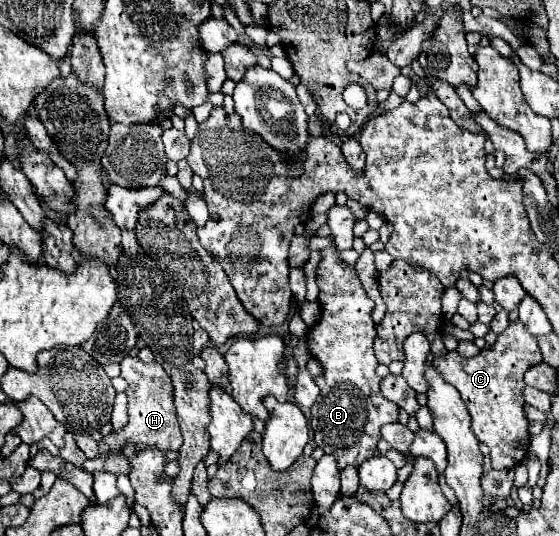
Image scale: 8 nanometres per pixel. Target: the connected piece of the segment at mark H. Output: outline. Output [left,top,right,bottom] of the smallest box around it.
[99,356,183,456]

